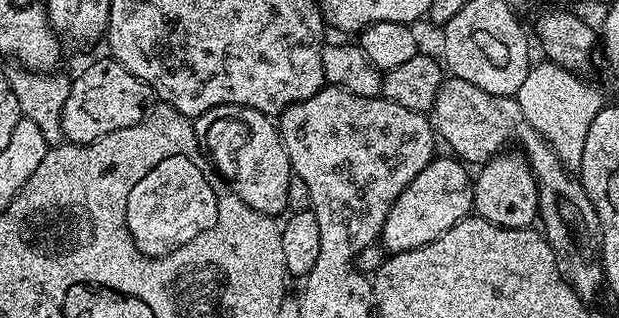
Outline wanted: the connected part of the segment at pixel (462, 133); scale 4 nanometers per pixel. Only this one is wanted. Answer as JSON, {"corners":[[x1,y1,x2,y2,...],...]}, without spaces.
{"corners":[[446,77,436,93,432,126,449,142,453,154,466,165,485,163,487,159,505,152,510,145,506,143,522,135,521,150,530,161,532,173,538,178,540,230,557,255,563,275,580,296,591,297,598,290,603,290,602,226,596,209,581,182,563,165,560,157,552,153,548,141,526,126,526,118,520,113,517,98,484,93,484,89,468,85,468,81]]}

